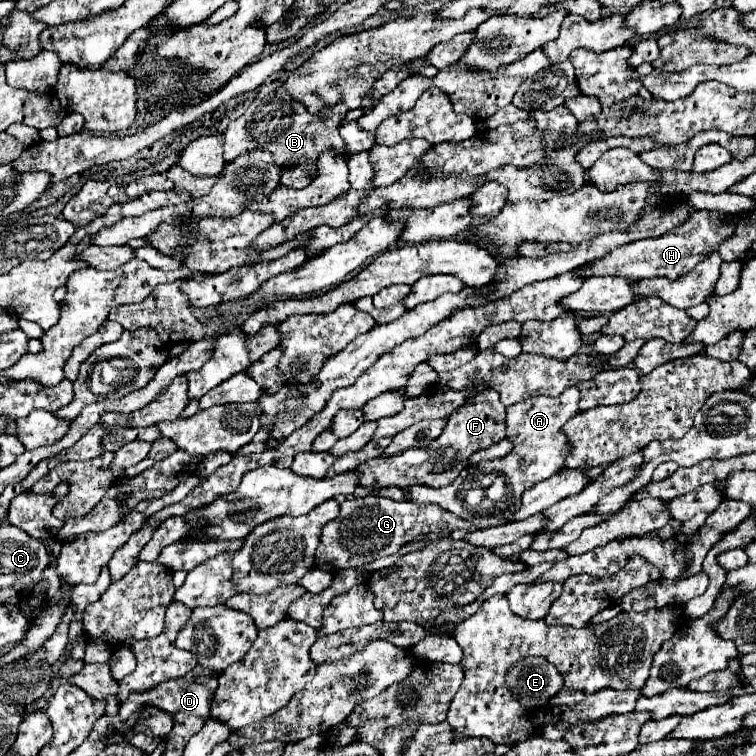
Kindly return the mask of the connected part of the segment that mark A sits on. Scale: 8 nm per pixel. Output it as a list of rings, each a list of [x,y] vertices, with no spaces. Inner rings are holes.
[[[570,387],[560,397],[530,397],[530,399],[524,399],[524,401],[512,405],[512,407],[506,407],[506,439],[510,439],[512,445],[514,445],[514,449],[506,457],[496,459],[496,461],[484,461],[480,465],[472,465],[472,467],[464,469],[446,487],[432,489],[432,487],[426,487],[426,485],[412,485],[404,491],[408,493],[408,497],[412,501],[436,503],[444,511],[450,511],[456,517],[470,521],[478,529],[508,523],[512,513],[516,513],[516,509],[520,509],[522,493],[526,489],[530,489],[532,485],[556,475],[558,467],[564,465],[566,455],[568,455],[568,441],[566,441],[564,433],[560,433],[560,429],[568,419],[572,419],[578,413],[578,401],[580,401],[580,391],[576,387]],[[478,469],[502,469],[502,473],[504,473],[502,475],[502,481],[504,481],[502,499],[492,501],[488,497],[488,493],[484,491],[484,499],[478,505],[466,503],[470,483],[474,481]]]

